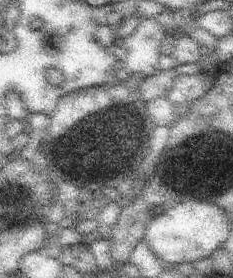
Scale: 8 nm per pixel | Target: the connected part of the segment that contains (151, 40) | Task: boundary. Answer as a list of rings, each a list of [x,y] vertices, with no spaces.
[[[140,18],[140,24],[128,38],[122,38],[126,70],[132,74],[154,76],[158,74],[160,44],[168,32],[156,18]]]

